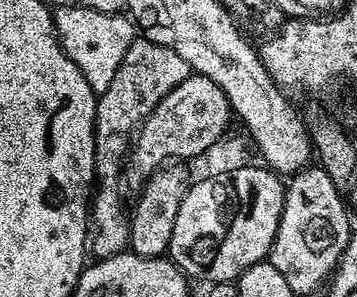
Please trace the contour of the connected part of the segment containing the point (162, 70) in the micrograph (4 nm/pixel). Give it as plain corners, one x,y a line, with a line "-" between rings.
137,39
125,51
125,59
121,59
121,67
117,67
117,75
113,75
113,83
104,93
98,94
95,103
95,176
97,188
89,205
89,249
96,258
112,257
128,248
131,218
129,209
123,206
123,197
119,194
119,172
124,172
125,158
129,146
144,119
151,114
153,107
177,87
185,78
190,77
193,70
177,51
169,47
161,47
161,43
153,43
146,39

